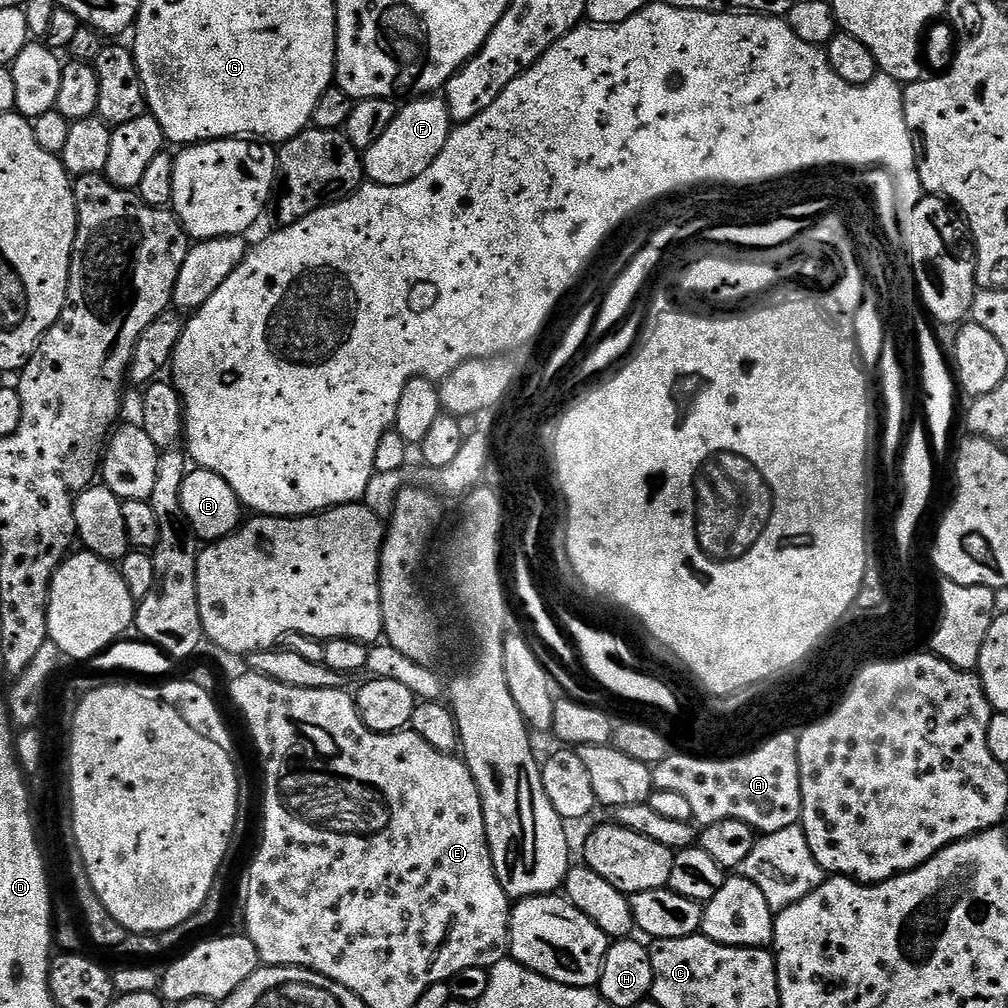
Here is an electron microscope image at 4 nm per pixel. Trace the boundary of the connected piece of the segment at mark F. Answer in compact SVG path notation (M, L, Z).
M439 95L412 98L405 104L408 105L397 111L386 134L382 134L382 138L363 153L364 175L371 183L402 186L418 178L418 174L422 174L422 170L426 170L430 162L442 154L442 146L446 146L446 138L452 133L454 125L448 113L448 103Z

